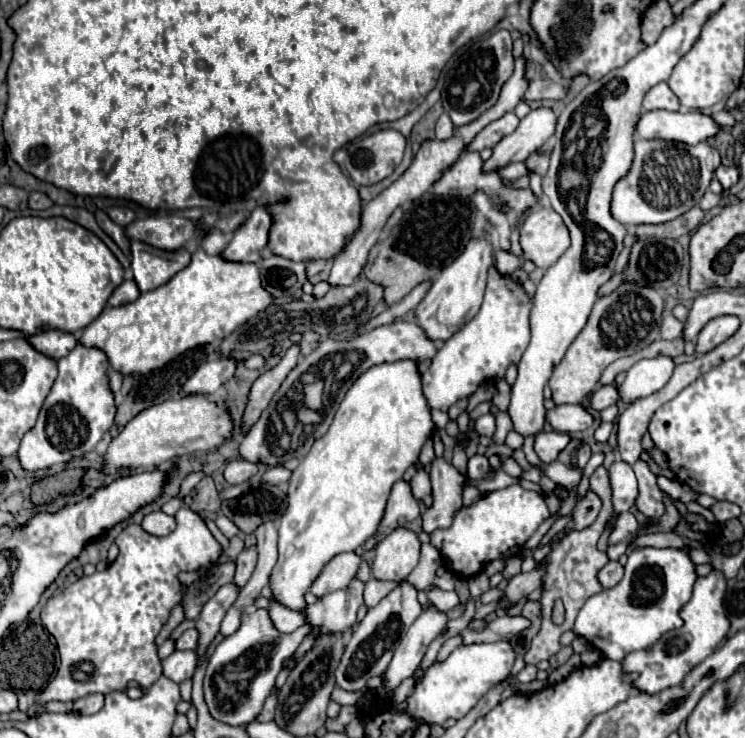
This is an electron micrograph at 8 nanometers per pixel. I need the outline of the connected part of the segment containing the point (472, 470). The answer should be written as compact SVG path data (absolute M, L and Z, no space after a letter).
M475 454L471 460L469 460L469 478L489 478L489 476L493 476L491 472L489 472L489 462L487 462L487 458L485 456L481 456L481 454Z

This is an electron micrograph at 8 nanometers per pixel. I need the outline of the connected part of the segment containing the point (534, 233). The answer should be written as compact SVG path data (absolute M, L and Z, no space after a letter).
M535 210L521 226L521 248L525 258L547 270L571 246L569 230L561 216L551 210Z

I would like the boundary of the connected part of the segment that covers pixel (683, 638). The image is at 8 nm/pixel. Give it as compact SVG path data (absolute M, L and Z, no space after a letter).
M711 570L707 576L697 578L691 600L683 606L681 618L683 626L679 630L667 632L651 650L631 652L623 660L623 668L627 672L639 672L639 678L635 680L635 686L641 692L661 692L663 688L669 688L671 684L679 684L683 676L699 662L703 662L717 644L725 638L729 630L729 620L723 612L723 596L727 588L727 578L719 570Z

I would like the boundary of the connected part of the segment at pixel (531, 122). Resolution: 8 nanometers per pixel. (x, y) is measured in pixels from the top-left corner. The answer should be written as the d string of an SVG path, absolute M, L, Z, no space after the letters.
M541 106L537 110L531 110L519 122L517 130L505 136L493 148L493 156L483 164L483 170L493 172L511 162L525 162L525 158L531 152L539 150L541 144L555 134L555 126L557 126L557 116L551 108Z

